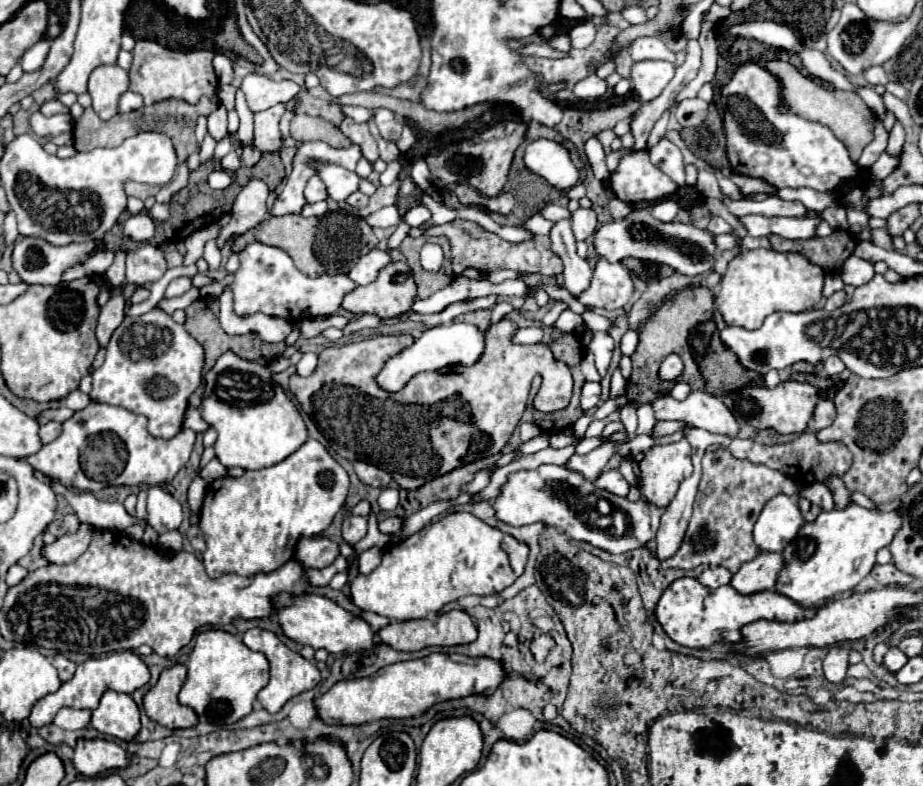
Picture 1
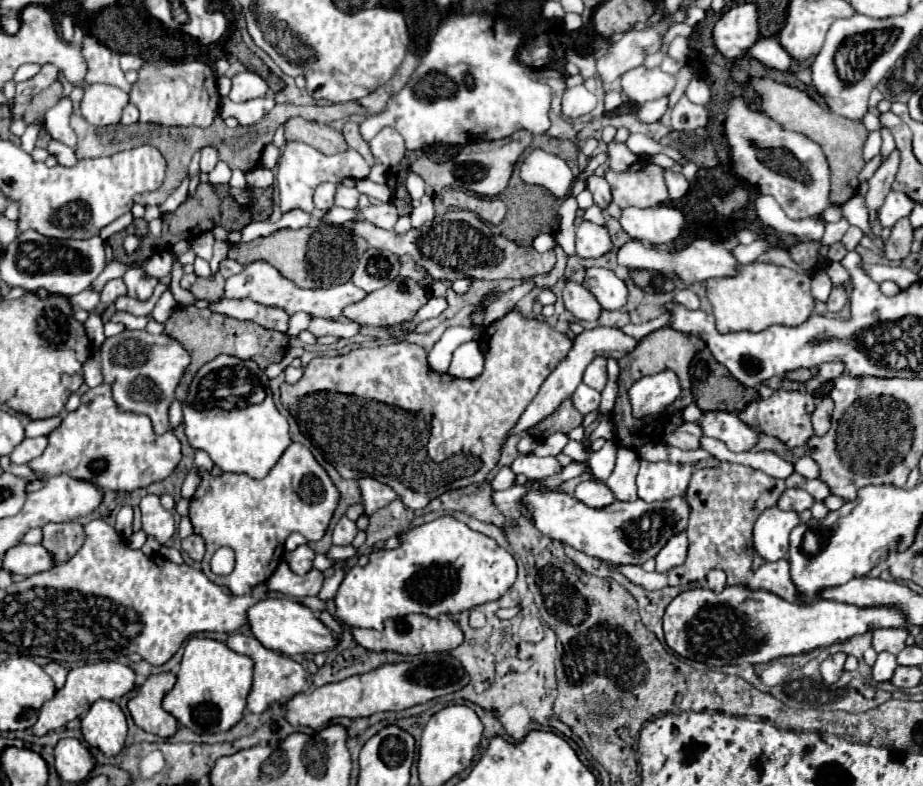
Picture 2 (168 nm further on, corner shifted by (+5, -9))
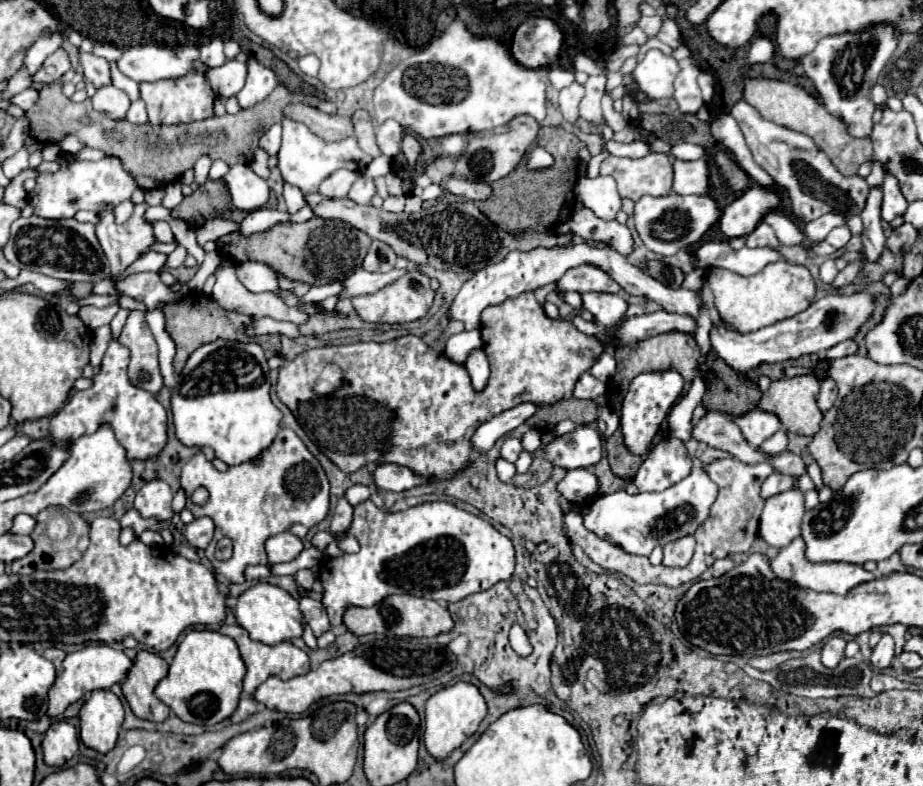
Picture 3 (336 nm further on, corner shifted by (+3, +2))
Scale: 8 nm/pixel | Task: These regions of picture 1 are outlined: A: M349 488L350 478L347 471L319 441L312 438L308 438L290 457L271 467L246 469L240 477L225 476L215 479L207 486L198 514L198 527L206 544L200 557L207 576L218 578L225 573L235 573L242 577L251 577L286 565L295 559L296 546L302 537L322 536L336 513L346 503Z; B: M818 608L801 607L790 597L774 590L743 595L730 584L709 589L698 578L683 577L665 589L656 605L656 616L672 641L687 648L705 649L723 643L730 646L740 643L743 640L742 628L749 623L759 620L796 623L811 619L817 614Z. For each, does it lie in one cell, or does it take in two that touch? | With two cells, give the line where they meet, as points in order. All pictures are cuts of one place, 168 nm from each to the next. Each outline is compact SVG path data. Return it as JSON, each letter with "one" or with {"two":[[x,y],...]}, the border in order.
{"A":"one","B":"one"}

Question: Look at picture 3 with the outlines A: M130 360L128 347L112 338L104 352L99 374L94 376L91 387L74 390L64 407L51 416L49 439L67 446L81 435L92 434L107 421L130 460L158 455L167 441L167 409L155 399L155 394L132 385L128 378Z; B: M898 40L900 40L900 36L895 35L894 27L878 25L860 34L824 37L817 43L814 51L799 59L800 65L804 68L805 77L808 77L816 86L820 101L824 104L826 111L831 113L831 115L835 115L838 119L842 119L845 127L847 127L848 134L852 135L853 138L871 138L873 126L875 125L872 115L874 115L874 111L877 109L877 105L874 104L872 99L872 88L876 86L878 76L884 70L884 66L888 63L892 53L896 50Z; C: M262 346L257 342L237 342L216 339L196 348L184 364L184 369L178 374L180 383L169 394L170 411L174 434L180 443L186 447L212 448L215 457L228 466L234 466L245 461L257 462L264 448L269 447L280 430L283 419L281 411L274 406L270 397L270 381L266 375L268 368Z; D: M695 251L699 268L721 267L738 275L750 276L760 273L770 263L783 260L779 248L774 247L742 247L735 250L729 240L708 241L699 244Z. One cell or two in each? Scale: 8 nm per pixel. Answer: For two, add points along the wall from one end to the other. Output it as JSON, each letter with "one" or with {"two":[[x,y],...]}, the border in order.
{"A":"one","B":"one","C":"one","D":"one"}

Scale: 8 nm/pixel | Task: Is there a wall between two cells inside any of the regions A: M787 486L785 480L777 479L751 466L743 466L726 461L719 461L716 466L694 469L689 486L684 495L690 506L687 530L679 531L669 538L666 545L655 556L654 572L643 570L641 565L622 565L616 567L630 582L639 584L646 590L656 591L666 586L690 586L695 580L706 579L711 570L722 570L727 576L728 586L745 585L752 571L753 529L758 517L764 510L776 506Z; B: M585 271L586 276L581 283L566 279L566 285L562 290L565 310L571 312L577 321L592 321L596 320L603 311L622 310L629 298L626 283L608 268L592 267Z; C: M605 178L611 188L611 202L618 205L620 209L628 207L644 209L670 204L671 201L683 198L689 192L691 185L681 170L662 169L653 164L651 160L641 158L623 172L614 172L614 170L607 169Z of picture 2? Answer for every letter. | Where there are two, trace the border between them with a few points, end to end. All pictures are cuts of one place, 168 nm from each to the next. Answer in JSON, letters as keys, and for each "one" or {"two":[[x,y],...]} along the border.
{"A":{"two":[[685,531],[688,544],[684,561],[666,571],[656,571]]},"B":{"two":[[581,282],[593,296],[603,310]]},"C":{"two":[[663,169],[663,180],[668,197],[671,200]]}}

